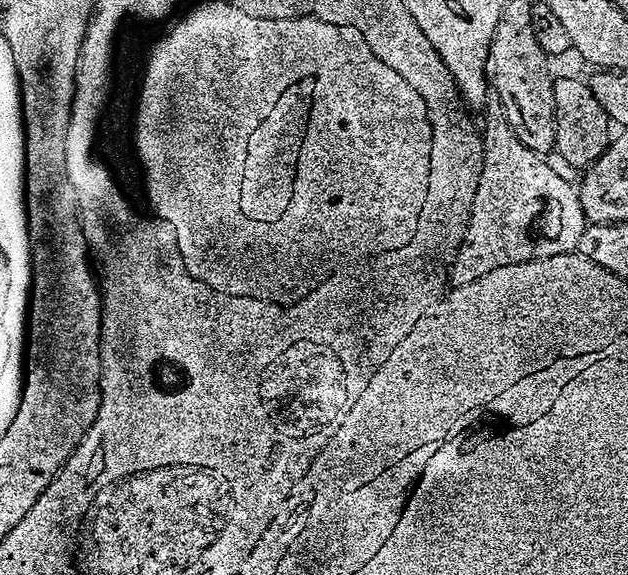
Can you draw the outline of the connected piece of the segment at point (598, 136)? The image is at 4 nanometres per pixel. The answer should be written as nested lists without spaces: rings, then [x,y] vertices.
[[[557,77],[553,83],[553,126],[555,127],[555,153],[569,165],[586,167],[599,159],[611,140],[611,122],[605,116],[601,102],[593,97],[584,80]]]

